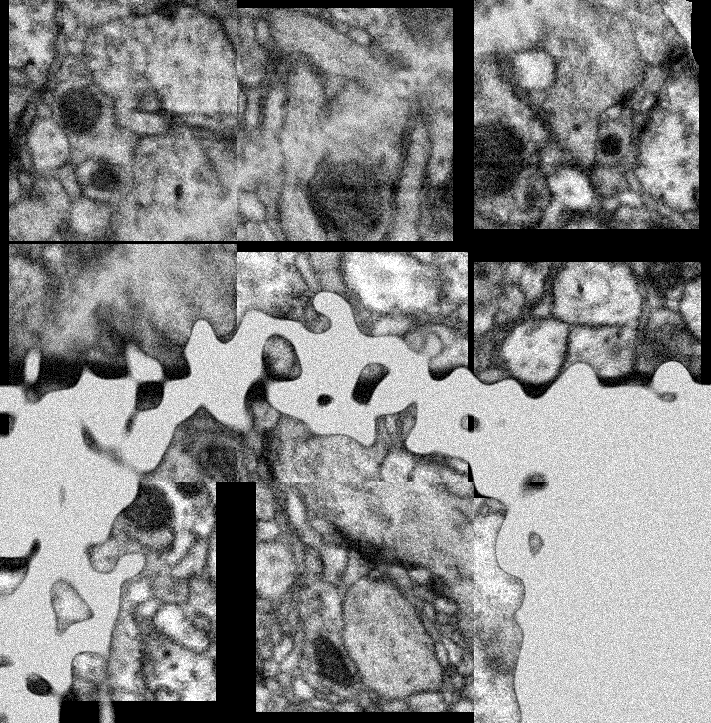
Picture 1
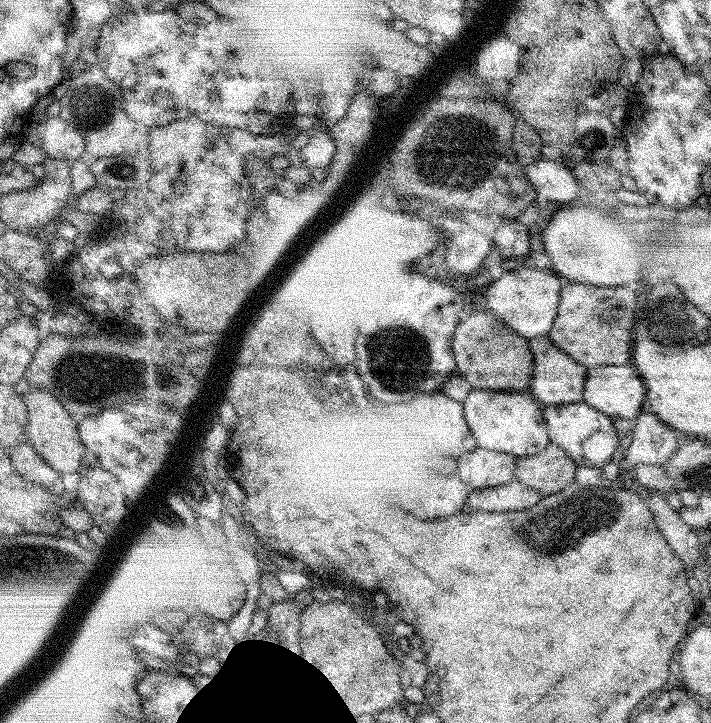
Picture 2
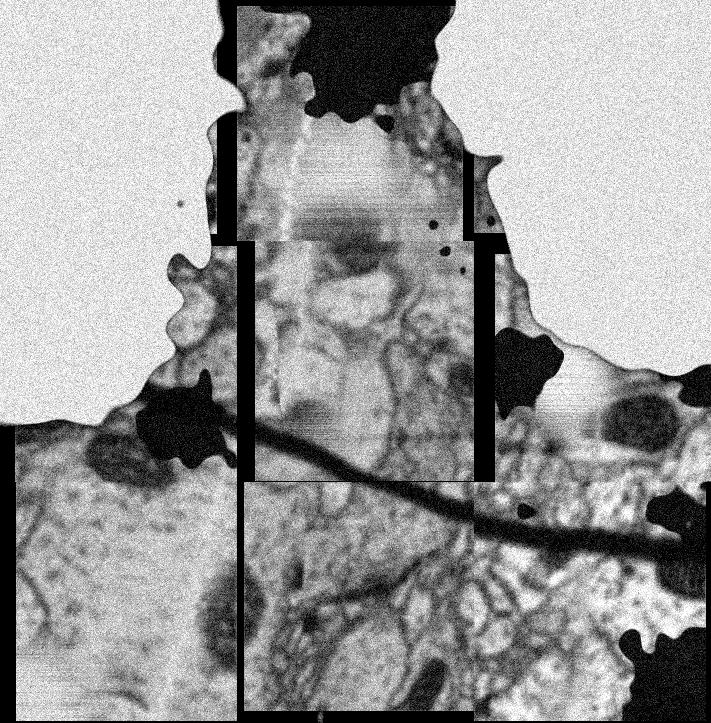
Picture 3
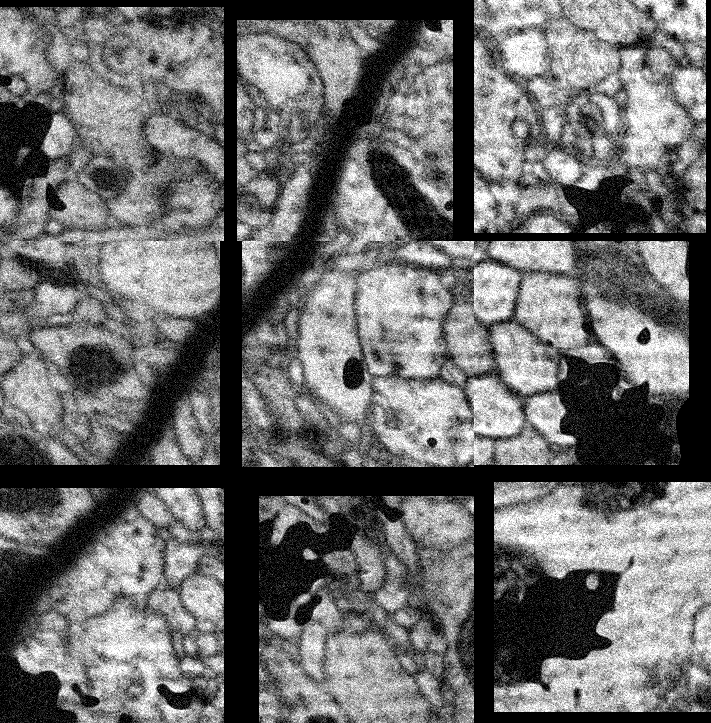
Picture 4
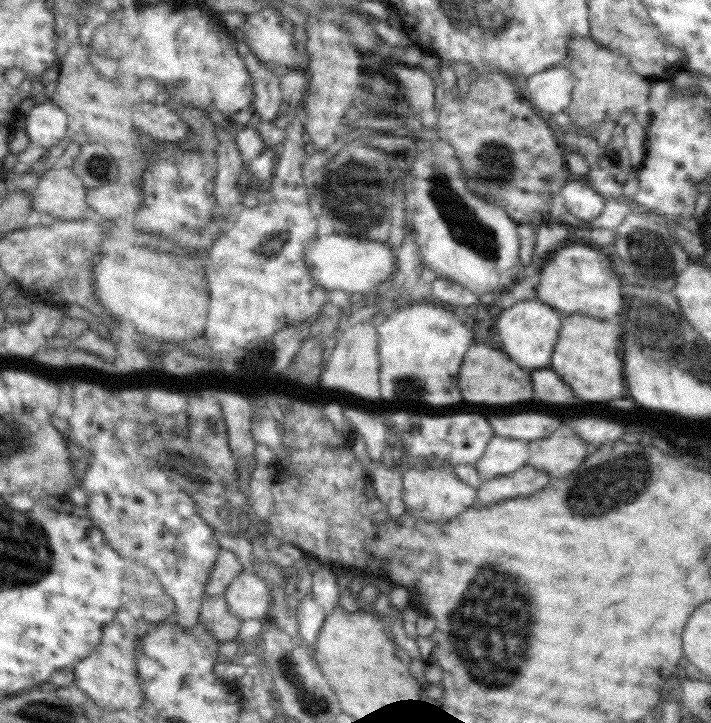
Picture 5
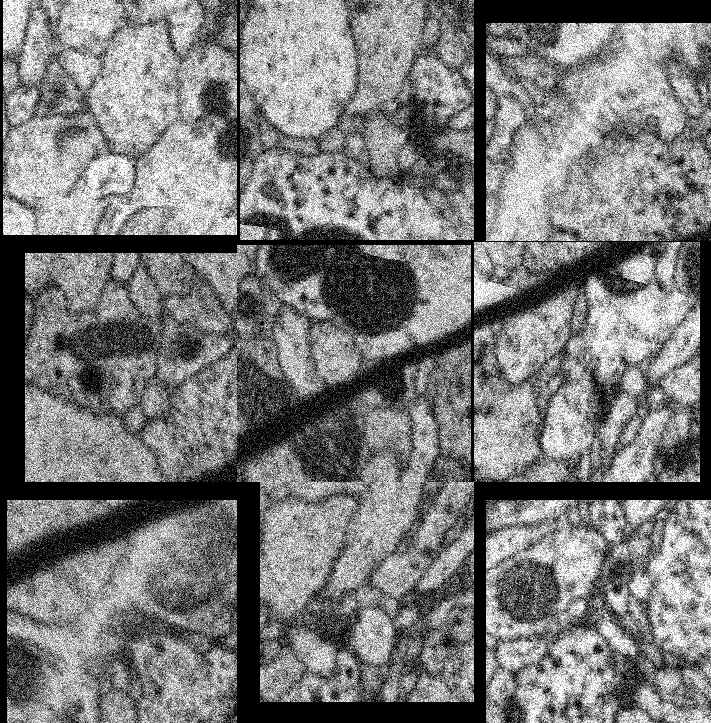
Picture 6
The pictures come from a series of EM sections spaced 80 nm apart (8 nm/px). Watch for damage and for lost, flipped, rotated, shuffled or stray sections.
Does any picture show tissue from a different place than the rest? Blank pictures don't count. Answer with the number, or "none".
6

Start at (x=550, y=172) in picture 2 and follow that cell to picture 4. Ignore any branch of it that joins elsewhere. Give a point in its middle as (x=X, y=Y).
(x=561, y=165)

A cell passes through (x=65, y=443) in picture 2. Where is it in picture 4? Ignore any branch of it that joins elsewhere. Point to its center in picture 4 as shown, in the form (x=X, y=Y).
(x=27, y=386)

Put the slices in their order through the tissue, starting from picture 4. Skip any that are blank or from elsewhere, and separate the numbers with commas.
4, 5, 3, 1, 2

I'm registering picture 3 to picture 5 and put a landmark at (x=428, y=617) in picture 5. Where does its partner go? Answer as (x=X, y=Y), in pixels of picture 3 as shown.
(x=289, y=588)

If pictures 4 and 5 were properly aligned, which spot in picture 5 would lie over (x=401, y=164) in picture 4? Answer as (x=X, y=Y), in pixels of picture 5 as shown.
(x=448, y=169)

